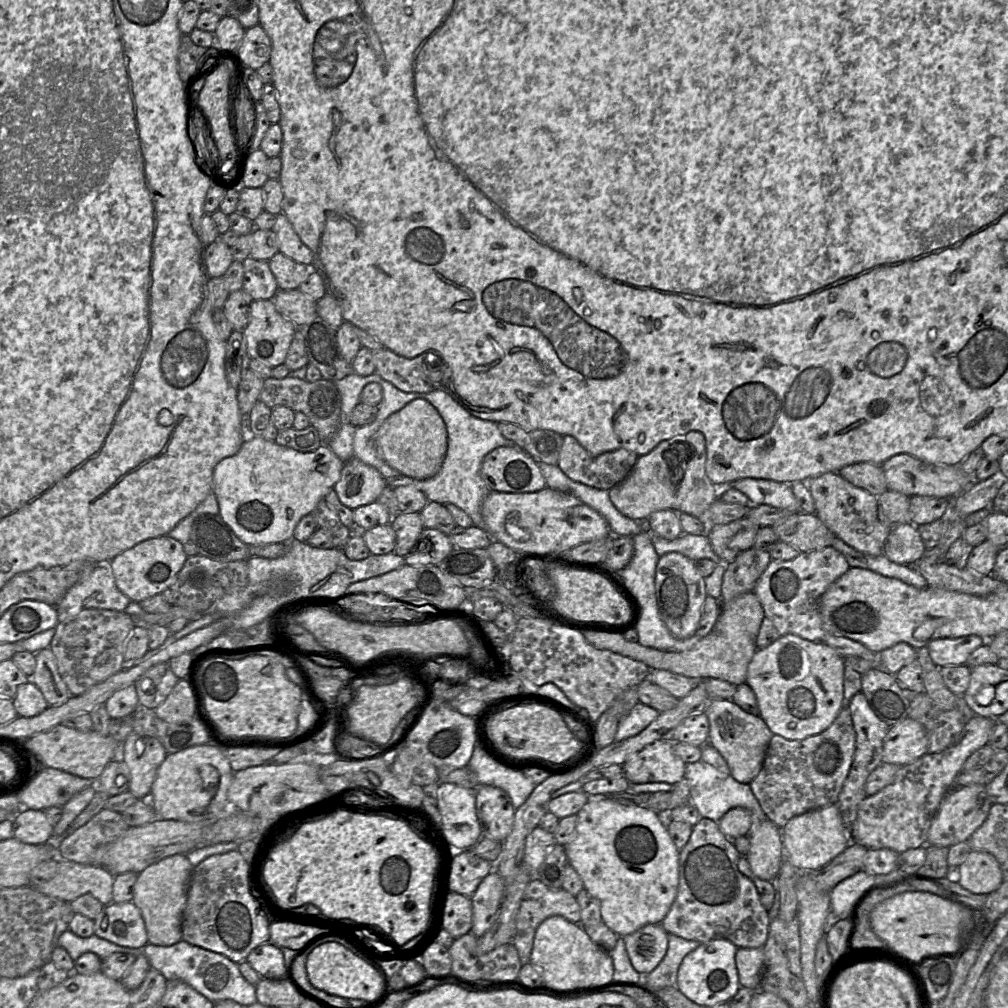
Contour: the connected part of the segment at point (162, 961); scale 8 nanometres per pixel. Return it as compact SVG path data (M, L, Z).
M182 939L169 947L148 943L144 947L143 955L148 959L151 968L162 973L168 981L183 981L213 1003L231 999L243 1007L248 1007L258 1002L256 985L243 977L239 964L220 953L192 945Z

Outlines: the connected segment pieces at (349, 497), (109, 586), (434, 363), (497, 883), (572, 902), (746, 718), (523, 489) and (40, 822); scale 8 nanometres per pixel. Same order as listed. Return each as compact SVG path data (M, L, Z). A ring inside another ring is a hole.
M352 457L344 462L333 490L343 505L355 509L376 501L385 486L384 478L374 467Z
M95 564L87 577L72 586L55 606L58 621L65 621L84 609L103 609L123 612L131 600L116 586L108 564Z
M385 347L372 351L374 374L403 392L444 391L446 363L440 353L426 351L414 358L401 357Z
M491 871L480 882L471 896L472 927L470 933L480 937L492 927L504 897L504 890L504 880L496 871Z
M539 879L528 883L516 916L516 931L535 930L546 918L562 916L580 923L581 909L576 897L564 889L551 889Z
M711 699L705 713L709 721L708 742L726 760L730 775L740 783L749 784L762 767L773 733L760 716L745 712L732 700Z
M514 445L498 447L488 453L480 466L480 476L490 491L529 493L546 487L535 461Z
M23 808L13 817L13 836L23 843L47 843L52 838L53 828L42 810Z

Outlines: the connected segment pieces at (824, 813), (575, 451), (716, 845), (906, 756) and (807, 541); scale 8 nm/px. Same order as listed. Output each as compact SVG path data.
M836 804L790 819L781 829L784 858L799 870L817 870L842 853L852 842Z
M563 435L557 466L575 482L608 491L625 479L638 457L626 449L593 456L573 436Z
M701 817L693 826L688 842L679 852L677 894L669 912L661 922L668 934L699 943L725 939L737 948L760 948L764 946L768 936L770 919L767 910L759 900L755 885L738 870L739 857L740 854L732 840L720 831L718 822Z
M908 717L889 728L883 743L882 763L900 766L928 753L928 738L921 723Z
M793 513L771 527L779 541L793 546L800 553L831 546L834 536L816 514Z

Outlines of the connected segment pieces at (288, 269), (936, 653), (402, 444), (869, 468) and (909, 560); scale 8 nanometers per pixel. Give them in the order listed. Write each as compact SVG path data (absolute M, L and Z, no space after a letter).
M279 251L268 261L279 290L298 289L310 273L310 267L295 262Z
M969 635L959 638L939 638L927 645L929 655L937 667L965 665L969 655L986 639Z
M415 399L388 416L374 437L381 458L402 474L424 480L435 476L447 451L447 429L437 409L424 399Z
M859 462L841 468L838 473L854 486L864 489L876 497L888 490L880 465Z
M907 523L891 529L883 554L897 564L914 564L921 559L925 550L918 527Z

